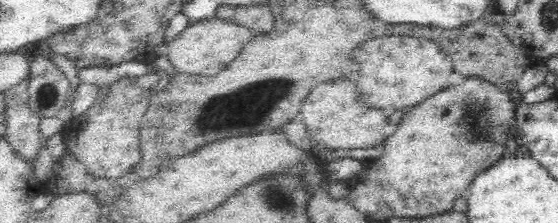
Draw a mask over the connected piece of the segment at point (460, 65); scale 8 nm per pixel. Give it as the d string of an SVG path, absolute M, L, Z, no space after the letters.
M484 16L461 28L432 27L432 41L438 43L447 53L451 59L453 71L458 71L466 78L482 79L499 88L510 89L512 84L522 77L524 69L532 65L536 58L521 49L512 47L501 34L500 26Z

